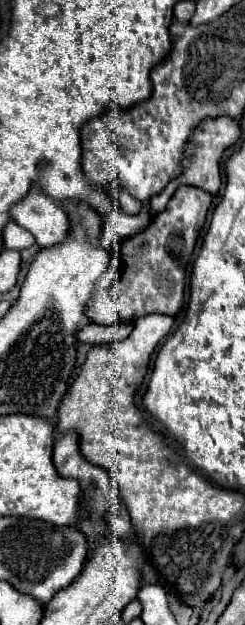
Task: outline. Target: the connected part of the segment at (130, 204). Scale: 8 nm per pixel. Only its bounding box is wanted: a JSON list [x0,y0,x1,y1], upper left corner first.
[119,192,143,214]

